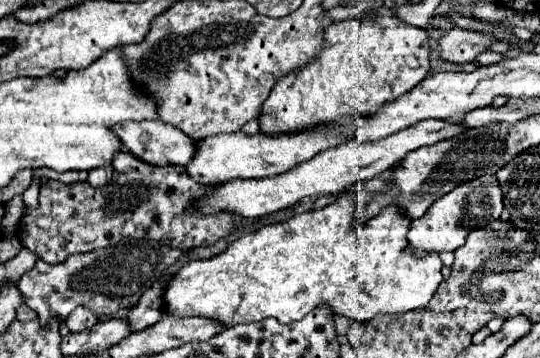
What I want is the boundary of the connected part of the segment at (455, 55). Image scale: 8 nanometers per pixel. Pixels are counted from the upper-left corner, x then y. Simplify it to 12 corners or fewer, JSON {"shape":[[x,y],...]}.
{"shape":[[451,28],[439,40],[441,58],[475,60],[497,38]]}

